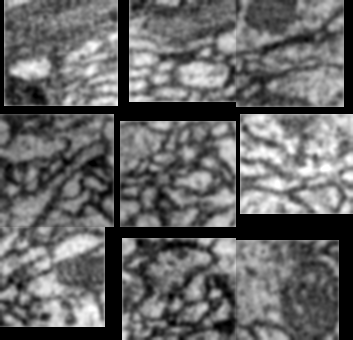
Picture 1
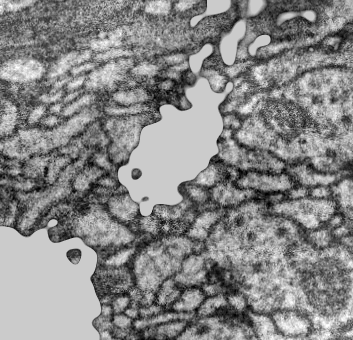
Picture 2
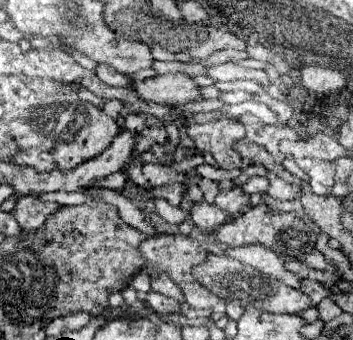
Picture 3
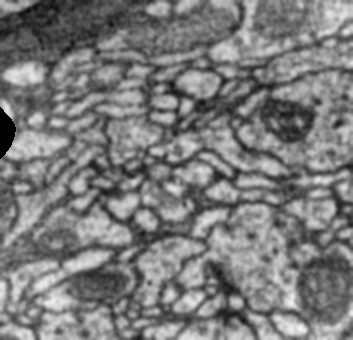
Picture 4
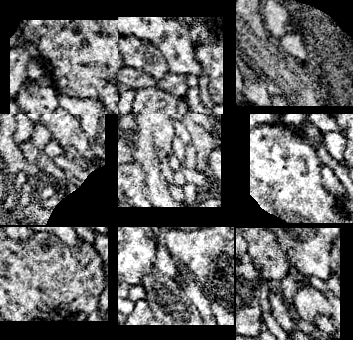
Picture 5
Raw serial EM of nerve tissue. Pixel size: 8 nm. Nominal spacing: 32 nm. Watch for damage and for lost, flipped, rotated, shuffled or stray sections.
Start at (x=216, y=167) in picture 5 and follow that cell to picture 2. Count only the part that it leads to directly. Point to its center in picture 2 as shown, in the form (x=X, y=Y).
(x=26, y=70)

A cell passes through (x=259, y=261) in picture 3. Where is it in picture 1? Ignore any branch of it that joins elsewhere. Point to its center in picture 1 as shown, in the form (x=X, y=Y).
(x=76, y=245)

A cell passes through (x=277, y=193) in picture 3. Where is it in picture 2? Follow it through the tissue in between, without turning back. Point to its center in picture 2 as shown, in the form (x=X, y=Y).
(x=84, y=180)

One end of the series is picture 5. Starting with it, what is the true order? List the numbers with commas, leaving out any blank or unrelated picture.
5, 2, 4, 1, 3

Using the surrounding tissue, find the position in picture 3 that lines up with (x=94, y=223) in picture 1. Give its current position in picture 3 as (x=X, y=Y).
(x=254, y=222)

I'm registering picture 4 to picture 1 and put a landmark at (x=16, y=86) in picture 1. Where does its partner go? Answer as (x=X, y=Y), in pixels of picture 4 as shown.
(x=13, y=94)

